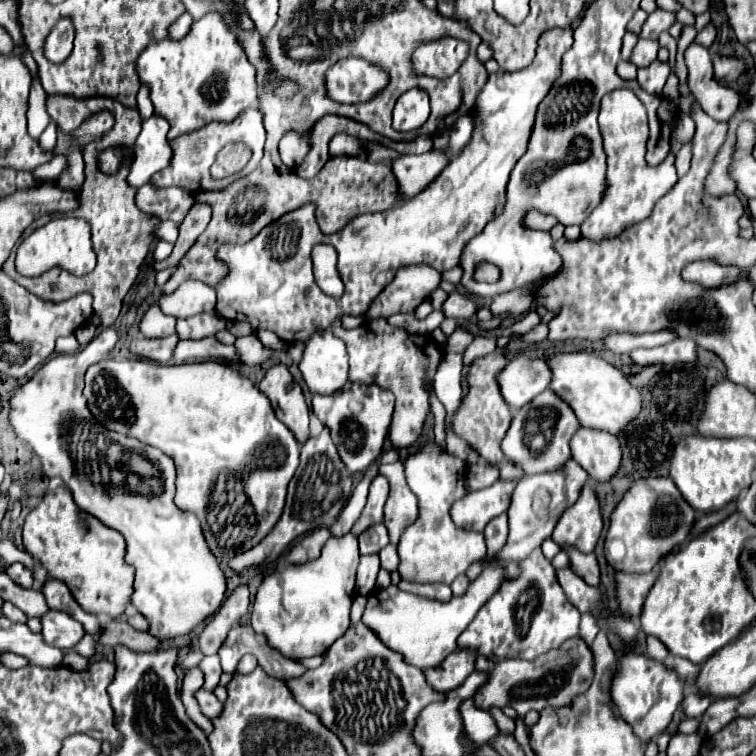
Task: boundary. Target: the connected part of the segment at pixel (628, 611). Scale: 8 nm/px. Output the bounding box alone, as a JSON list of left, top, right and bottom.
[615,552,673,618]

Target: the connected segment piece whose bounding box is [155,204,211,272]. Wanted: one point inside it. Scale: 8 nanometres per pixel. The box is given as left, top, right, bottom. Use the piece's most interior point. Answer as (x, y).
(197, 218)

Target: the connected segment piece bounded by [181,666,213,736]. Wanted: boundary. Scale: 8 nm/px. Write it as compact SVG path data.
M199 666L195 668L189 668L185 672L185 678L183 678L183 684L181 684L181 700L185 704L185 710L187 710L187 716L207 734L213 732L213 722L209 718L205 718L205 714L199 710L199 704L197 704L197 698L195 698L195 690L197 690L197 674L201 674Z

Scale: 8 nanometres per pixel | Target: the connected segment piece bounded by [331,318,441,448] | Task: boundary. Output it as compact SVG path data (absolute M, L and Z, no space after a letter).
M337 318L331 326L332 332L343 342L349 356L349 381L363 384L377 384L395 394L395 412L389 430L389 438L395 448L411 446L421 434L423 420L429 412L429 394L423 390L423 378L433 378L437 362L441 360L441 352L437 350L437 360L431 360L417 340L397 338L397 328L389 326L387 318L367 320L361 328L347 330L341 328L341 320Z

